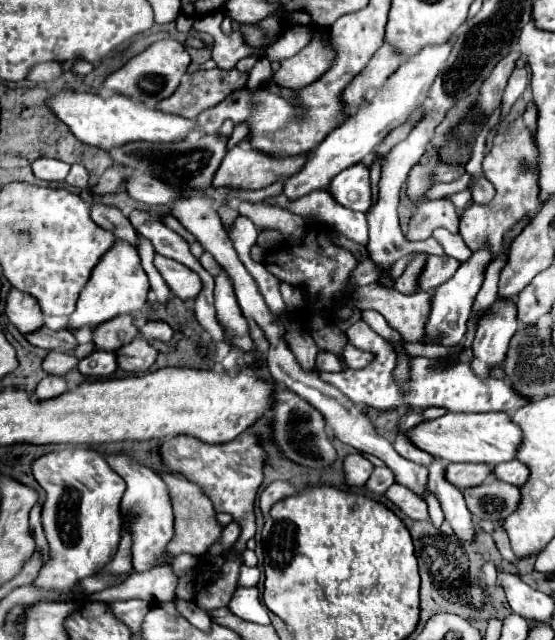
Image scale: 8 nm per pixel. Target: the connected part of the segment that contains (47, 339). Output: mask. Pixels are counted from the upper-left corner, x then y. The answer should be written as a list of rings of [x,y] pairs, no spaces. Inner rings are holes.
[[[41,327],[41,329],[35,329],[35,331],[27,333],[25,339],[27,339],[31,345],[41,347],[41,349],[57,349],[57,347],[63,347],[67,353],[77,345],[73,333],[69,333],[67,329],[51,331],[49,327]]]

